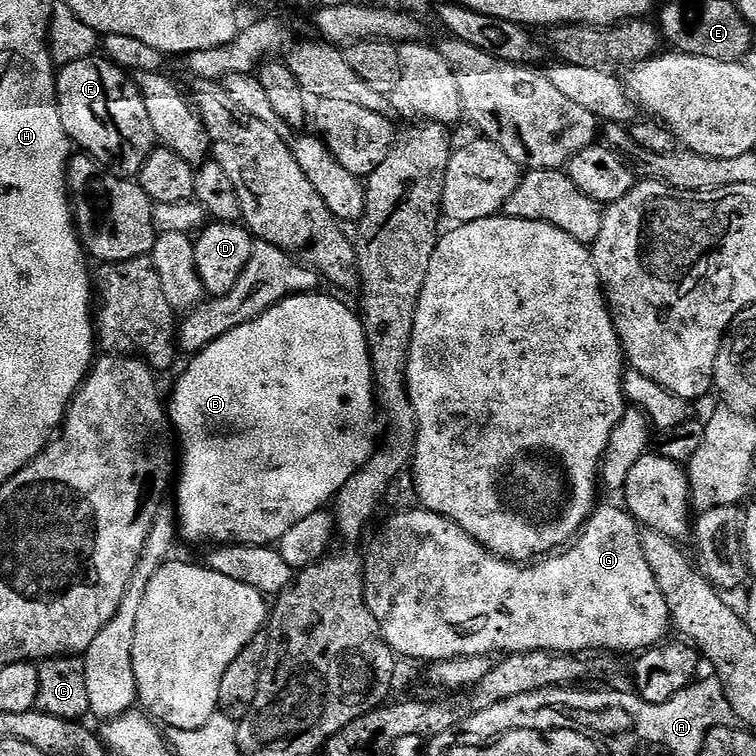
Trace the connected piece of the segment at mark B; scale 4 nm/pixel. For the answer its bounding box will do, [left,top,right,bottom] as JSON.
[167,294,378,546]

